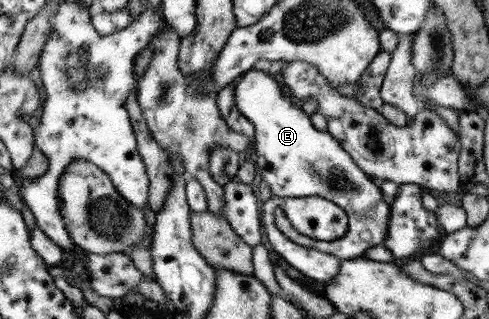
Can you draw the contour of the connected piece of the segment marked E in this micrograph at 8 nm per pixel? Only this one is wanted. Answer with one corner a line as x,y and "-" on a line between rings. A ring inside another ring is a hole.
254,67
239,77
235,86
234,102
249,118
255,128
252,157
262,170
262,178
270,186
271,193
280,198
321,196
337,204
349,218
349,229
343,237
328,242
315,242
300,234
278,208
275,220
278,227
296,244
340,257
341,260
364,257
369,248
385,244
389,229
391,206
384,198
377,182
355,163
355,159
341,141
328,131
316,130
312,121
300,108
284,98
278,90
278,82
265,71

